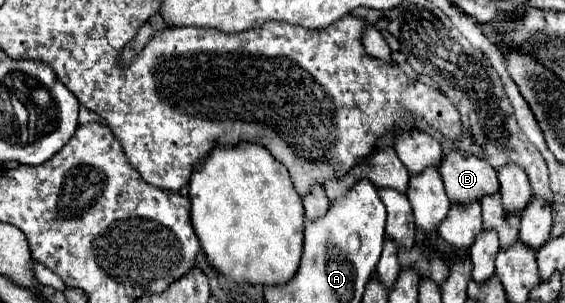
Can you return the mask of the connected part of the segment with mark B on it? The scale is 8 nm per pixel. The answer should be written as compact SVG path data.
M448 150L440 162L440 174L450 202L462 204L498 192L496 170L470 152Z

